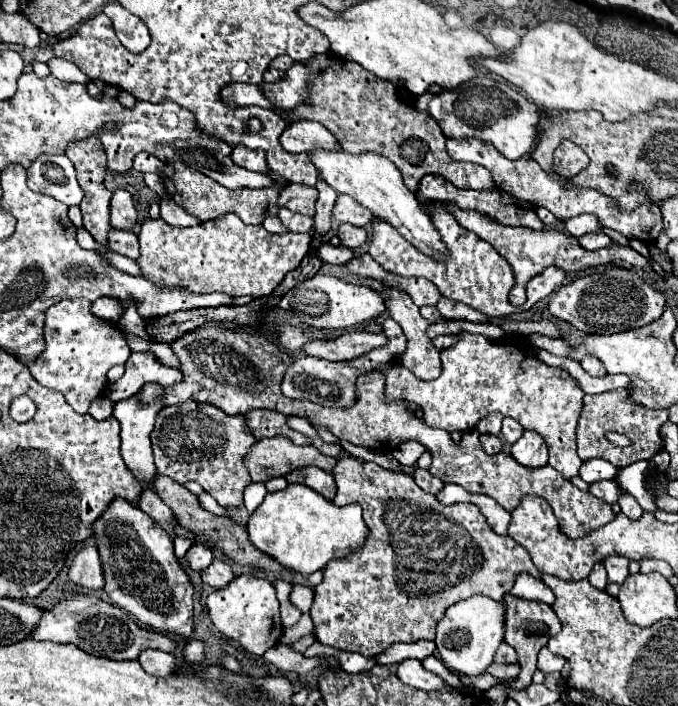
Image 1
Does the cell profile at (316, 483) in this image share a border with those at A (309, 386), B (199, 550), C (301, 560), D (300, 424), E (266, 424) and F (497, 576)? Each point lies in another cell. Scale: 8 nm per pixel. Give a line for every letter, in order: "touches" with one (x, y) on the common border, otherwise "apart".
A: apart
B: apart
C: touches (313, 490)
D: apart
E: apart
F: touches (335, 485)

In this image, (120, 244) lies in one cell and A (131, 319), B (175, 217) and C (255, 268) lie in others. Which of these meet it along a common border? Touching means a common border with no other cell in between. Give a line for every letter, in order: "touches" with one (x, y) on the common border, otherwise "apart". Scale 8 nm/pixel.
A: apart
B: apart
C: touches (138, 247)

